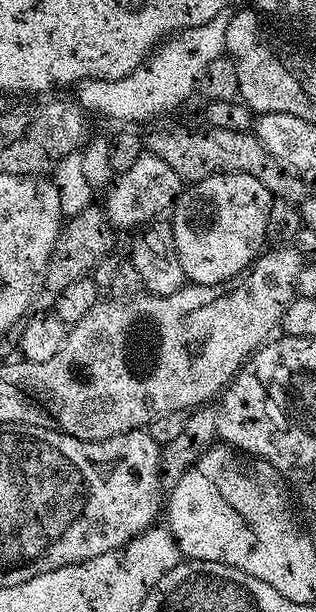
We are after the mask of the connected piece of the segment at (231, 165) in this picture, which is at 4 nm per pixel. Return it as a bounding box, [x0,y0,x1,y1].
[146,124,262,182]

